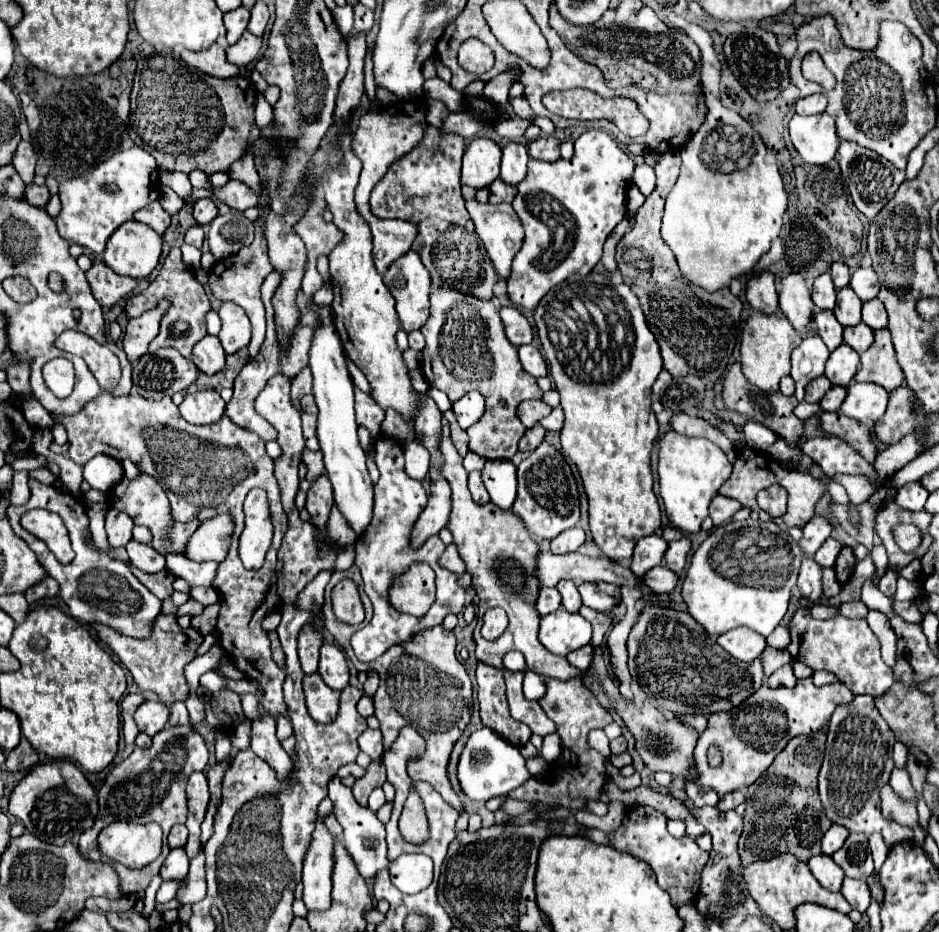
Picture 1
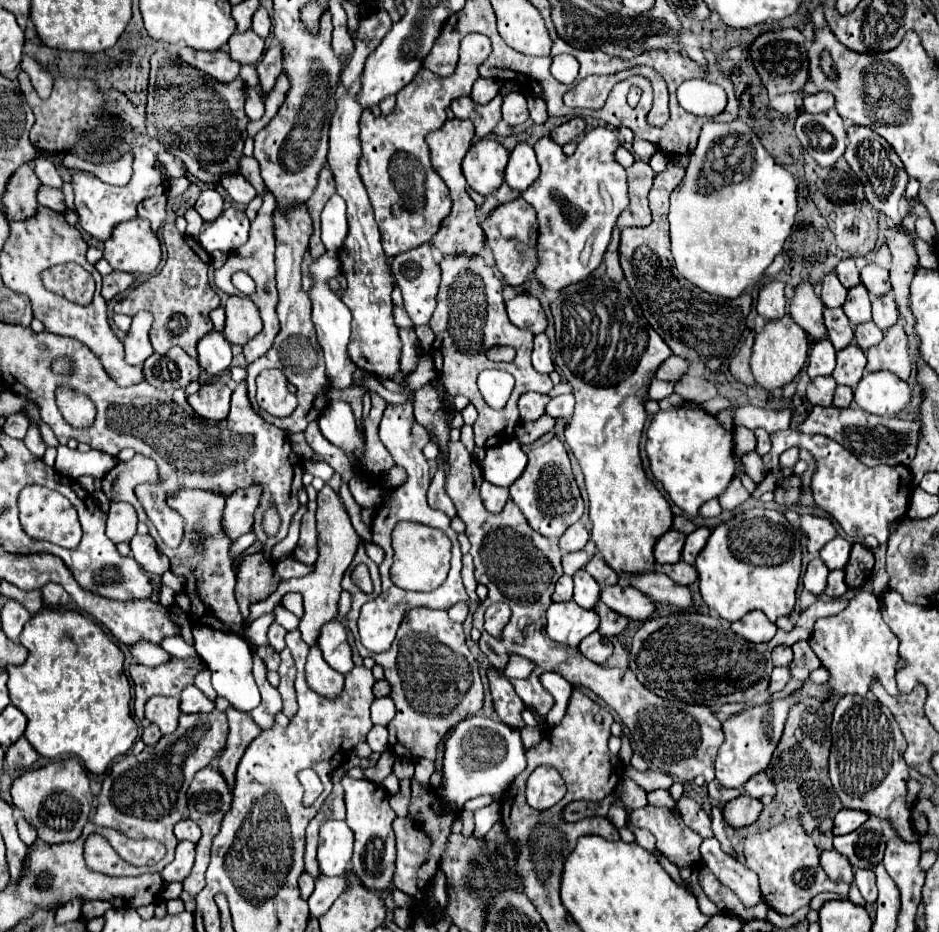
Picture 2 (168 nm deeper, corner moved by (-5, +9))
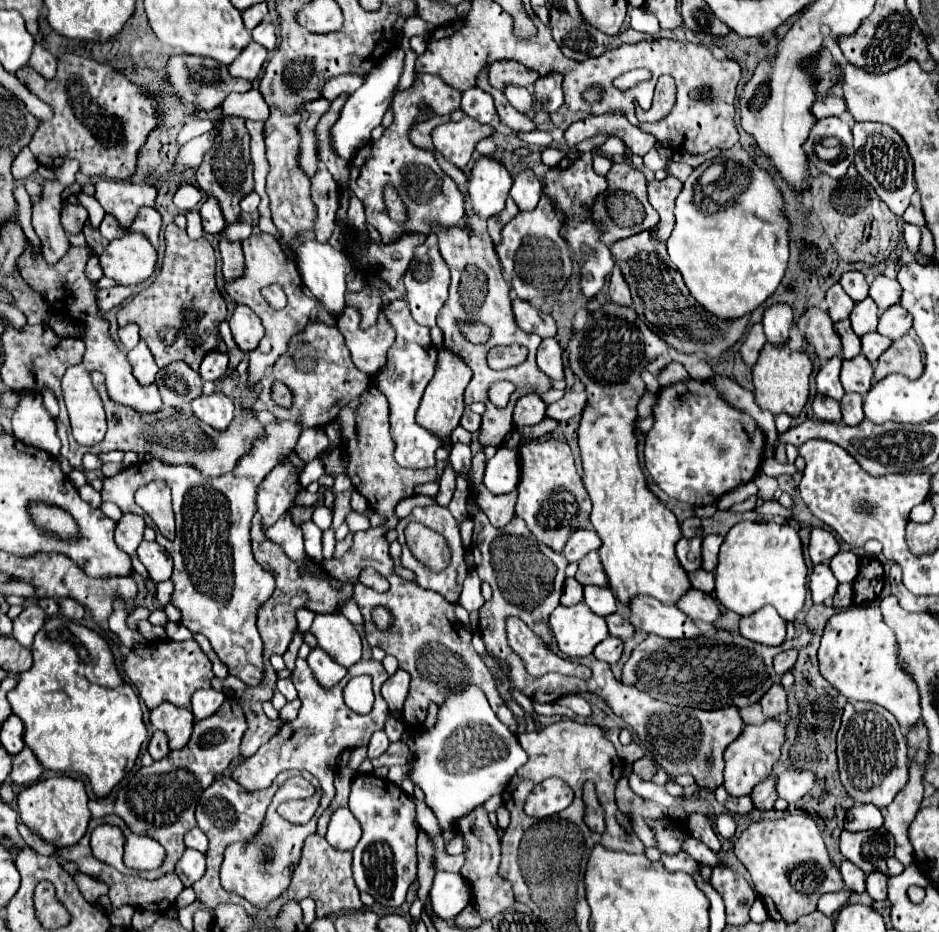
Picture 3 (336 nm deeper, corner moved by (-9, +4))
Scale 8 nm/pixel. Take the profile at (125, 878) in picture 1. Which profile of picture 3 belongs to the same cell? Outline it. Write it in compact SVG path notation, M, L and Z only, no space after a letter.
M227 697L215 715L193 723L193 735L183 749L169 751L167 757L149 767L141 767L139 773L133 773L119 785L113 803L115 815L119 815L133 833L147 835L167 849L167 863L161 867L161 875L173 871L175 863L181 859L185 851L183 833L195 827L195 805L199 795L211 785L215 775L223 773L229 763L239 757L239 743L245 729L247 723L241 707L235 697Z

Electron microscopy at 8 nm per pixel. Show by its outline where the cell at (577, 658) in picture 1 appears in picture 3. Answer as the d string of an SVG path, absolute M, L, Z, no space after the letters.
M607 637L593 649L593 655L605 663L617 663L621 651L623 651L623 641L617 637Z

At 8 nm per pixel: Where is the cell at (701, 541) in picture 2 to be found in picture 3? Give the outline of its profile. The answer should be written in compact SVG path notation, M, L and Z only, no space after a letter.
M707 535L703 539L703 545L701 545L701 553L703 553L701 569L705 569L705 571L713 571L715 569L715 565L717 565L717 553L719 553L719 545L721 543L723 543L721 535Z

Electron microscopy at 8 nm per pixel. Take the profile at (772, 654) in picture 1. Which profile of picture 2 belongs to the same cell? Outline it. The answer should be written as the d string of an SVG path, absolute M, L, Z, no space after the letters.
M777 646L775 650L773 650L773 664L775 666L789 666L791 664L791 660L793 660L793 650L789 648L789 646Z

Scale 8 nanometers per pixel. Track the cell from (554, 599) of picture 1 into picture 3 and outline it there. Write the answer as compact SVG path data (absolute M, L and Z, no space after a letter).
M567 579L561 595L561 605L571 607L571 605L577 605L579 601L583 601L583 585L579 585L579 581L575 579Z

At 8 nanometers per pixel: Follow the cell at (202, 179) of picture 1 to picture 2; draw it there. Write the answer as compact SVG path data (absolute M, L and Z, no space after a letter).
M227 174L221 178L221 186L239 204L249 204L253 200L253 186L241 174Z

